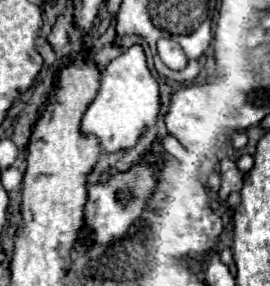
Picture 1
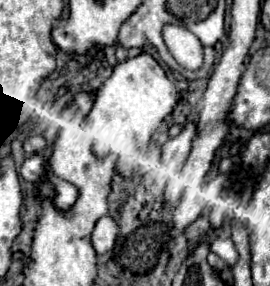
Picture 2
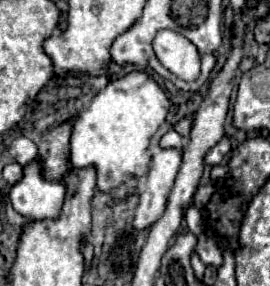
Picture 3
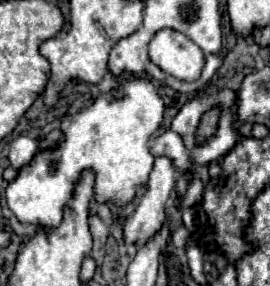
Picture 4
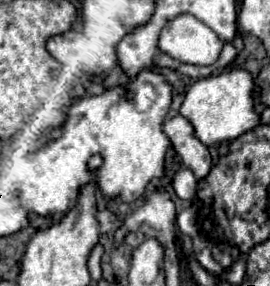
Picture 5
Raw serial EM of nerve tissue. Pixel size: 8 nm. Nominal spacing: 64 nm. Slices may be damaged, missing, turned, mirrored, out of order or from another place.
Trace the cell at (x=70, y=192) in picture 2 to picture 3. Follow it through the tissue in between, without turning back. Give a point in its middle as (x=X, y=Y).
(x=34, y=198)

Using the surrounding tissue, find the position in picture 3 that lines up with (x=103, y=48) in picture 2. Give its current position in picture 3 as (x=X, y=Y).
(x=98, y=57)

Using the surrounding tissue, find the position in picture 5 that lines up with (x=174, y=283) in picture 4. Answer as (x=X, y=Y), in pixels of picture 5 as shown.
(x=183, y=266)

